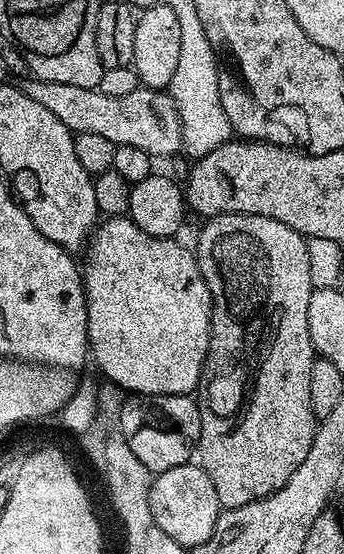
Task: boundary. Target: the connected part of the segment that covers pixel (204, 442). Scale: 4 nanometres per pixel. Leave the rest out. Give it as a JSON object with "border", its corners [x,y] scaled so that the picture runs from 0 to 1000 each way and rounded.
{"border":[[[657,383],[640,390],[625,390],[593,399],[596,404],[584,412],[584,421],[573,426],[573,448],[567,446],[567,460],[573,464],[573,478],[578,487],[590,495],[590,502],[613,502],[613,440],[631,437],[637,426],[654,426],[654,422],[712,422],[724,426],[724,419],[735,422],[735,430],[747,433],[747,440],[759,440],[759,448],[770,444],[770,451],[788,458],[794,451],[794,477],[817,477],[817,473],[846,473],[858,480],[858,505],[834,505],[834,495],[828,495],[828,516],[794,516],[794,513],[776,513],[776,523],[759,527],[753,538],[715,538],[703,532],[695,542],[701,556],[709,558],[706,567],[765,567],[770,578],[776,578],[776,606],[753,610],[753,625],[733,625],[730,634],[718,643],[718,655],[730,661],[730,675],[709,691],[677,700],[619,700],[599,691],[590,700],[593,713],[608,722],[587,720],[581,724],[584,733],[584,798],[578,803],[578,836],[587,848],[613,863],[613,870],[625,877],[625,888],[637,899],[645,919],[692,917],[695,913],[718,913],[718,906],[741,906],[753,899],[782,895],[799,884],[811,884],[834,870],[834,863],[846,863],[846,856],[858,856],[858,848],[869,848],[869,834],[881,834],[881,827],[892,827],[892,812],[904,812],[904,798],[916,791],[916,776],[927,764],[919,751],[913,751],[904,740],[904,661],[916,648],[916,637],[910,632],[910,621],[904,619],[904,603],[892,596],[892,545],[904,545],[904,531],[916,525],[910,511],[904,509],[904,466],[892,458],[890,428],[875,426],[858,415],[846,415],[846,408],[823,408],[823,401],[799,401],[799,394],[765,394],[762,390],[744,390],[741,386],[683,386],[680,383]]]}

